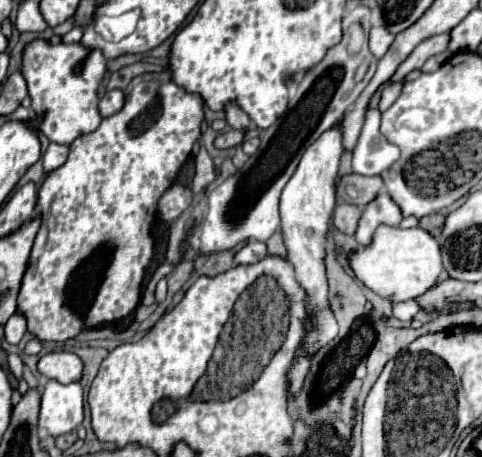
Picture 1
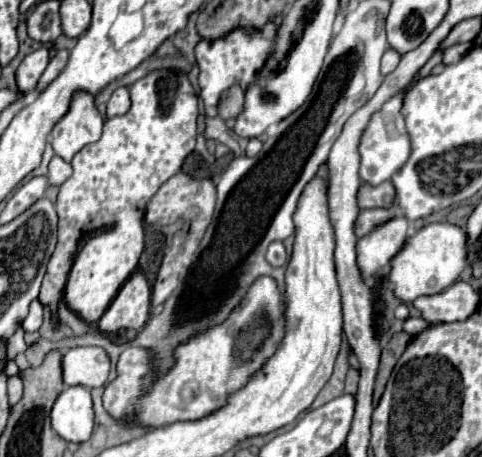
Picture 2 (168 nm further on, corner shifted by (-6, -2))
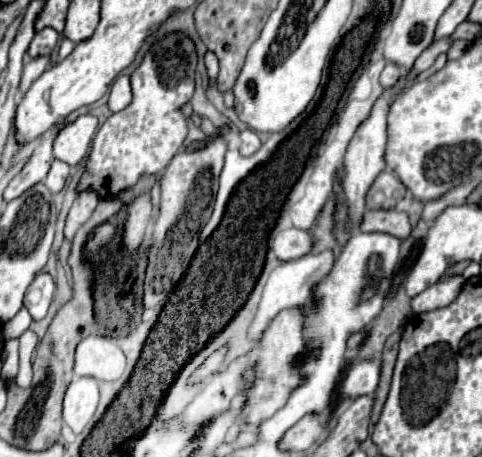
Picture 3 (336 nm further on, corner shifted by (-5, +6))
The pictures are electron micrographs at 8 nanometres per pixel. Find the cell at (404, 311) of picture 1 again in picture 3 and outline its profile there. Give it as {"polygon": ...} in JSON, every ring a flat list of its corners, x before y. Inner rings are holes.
{"polygon":[[450,276,442,282,426,288,424,292,420,292,418,296,412,298,414,314,432,312,432,310,438,310,438,308,444,308,444,306,452,304,458,298,458,292,462,290,462,284,466,284,464,276]]}

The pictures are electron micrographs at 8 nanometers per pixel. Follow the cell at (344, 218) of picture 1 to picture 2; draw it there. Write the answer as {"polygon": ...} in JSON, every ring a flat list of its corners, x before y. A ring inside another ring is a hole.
{"polygon":[[373,208,373,210,361,210,359,218,355,222,355,234,357,238,363,238,365,234,369,234,373,228,389,222,391,218,395,218,393,210,383,210,383,208]]}

